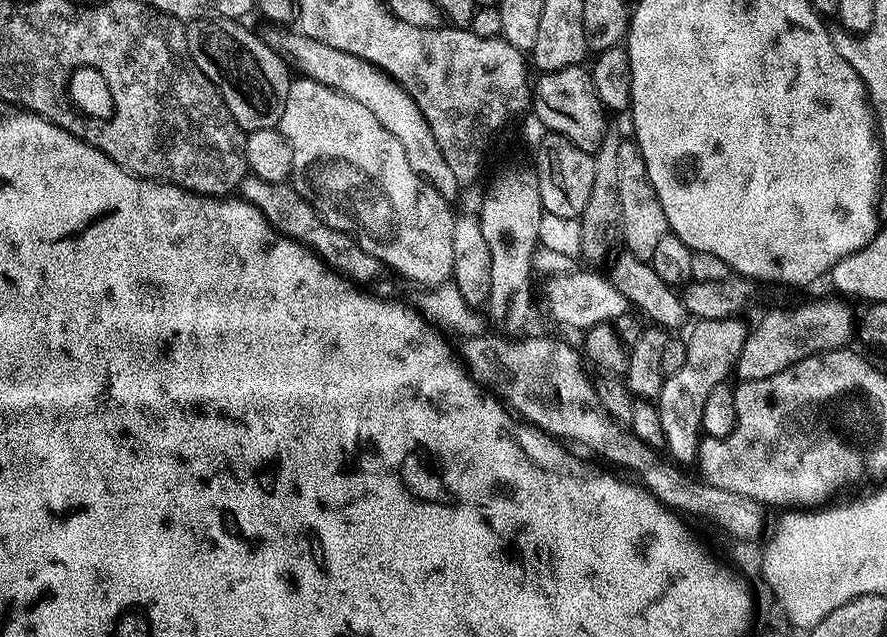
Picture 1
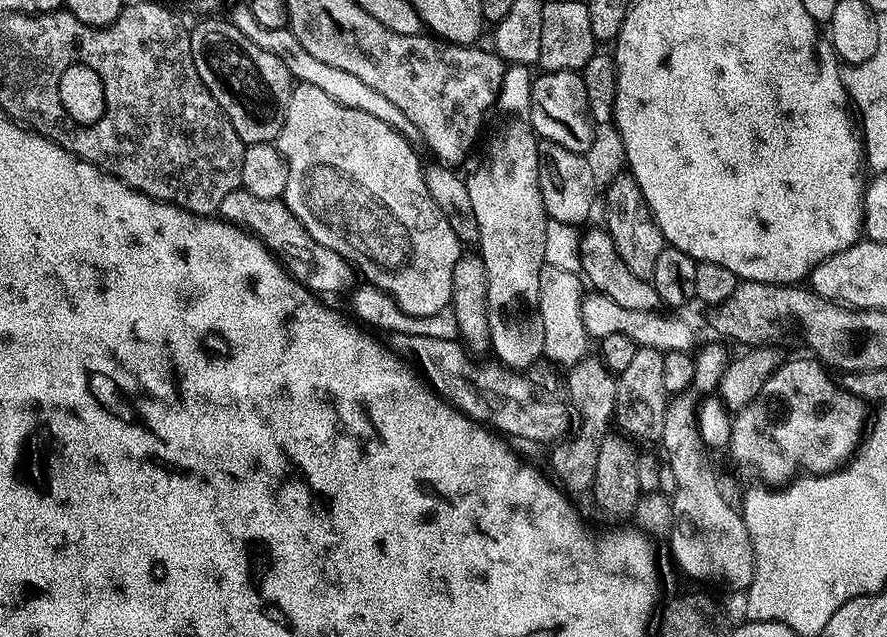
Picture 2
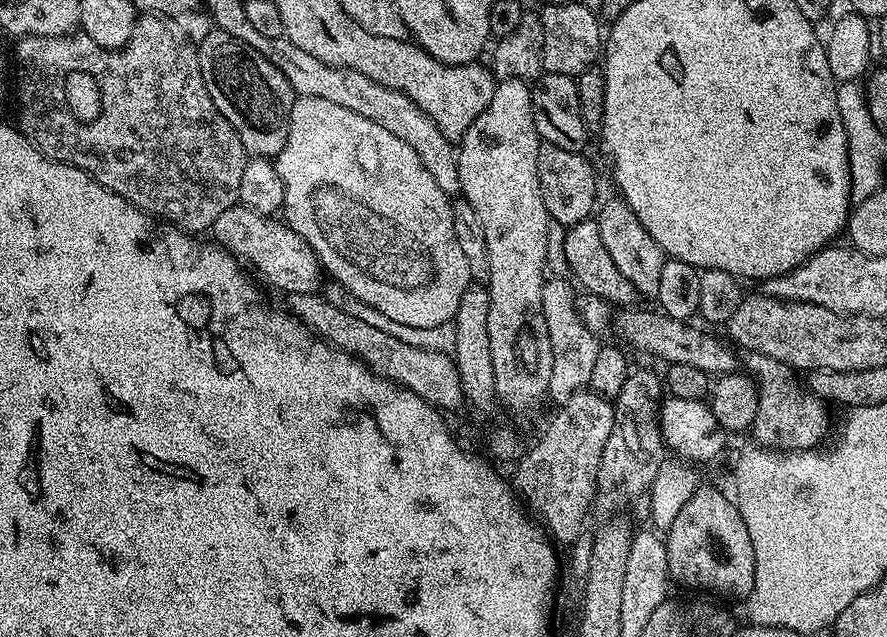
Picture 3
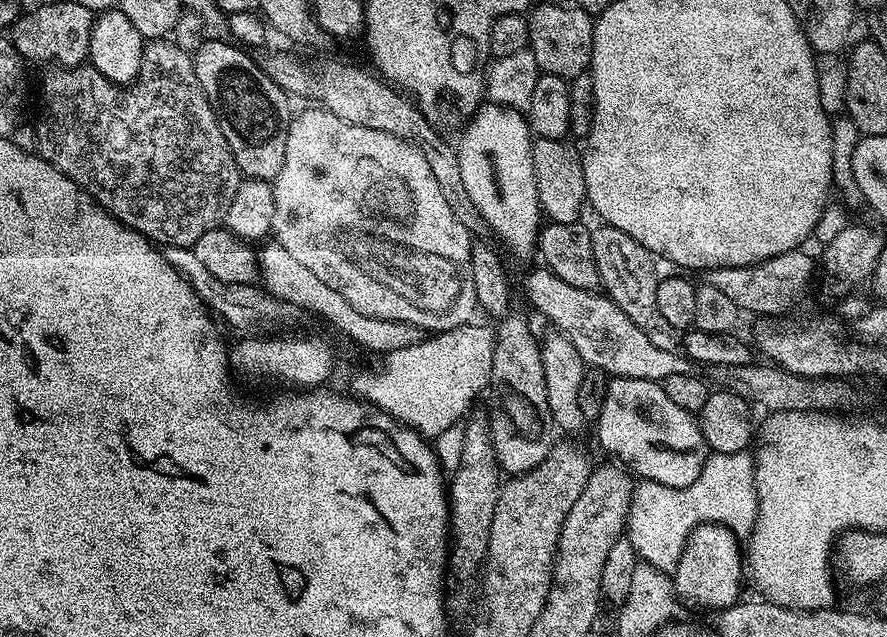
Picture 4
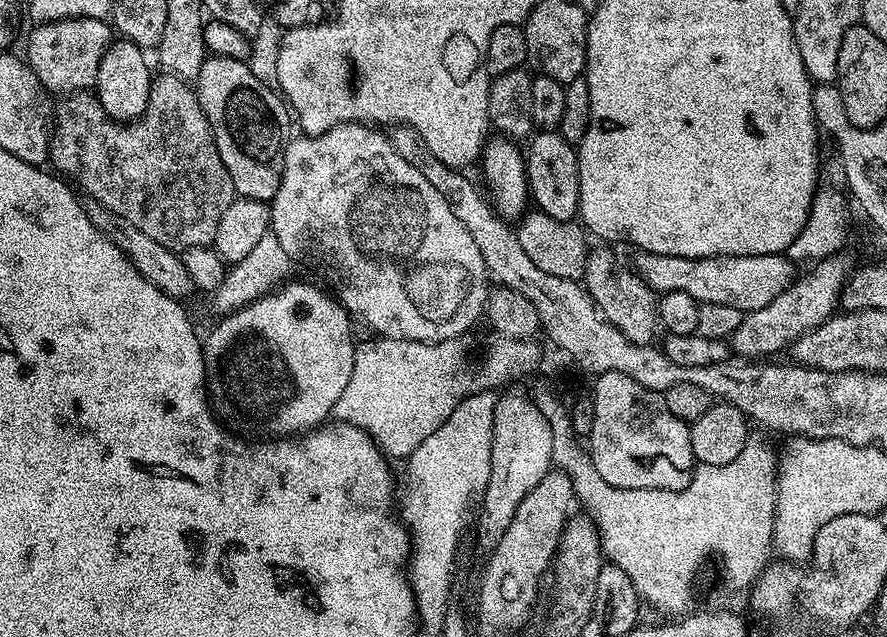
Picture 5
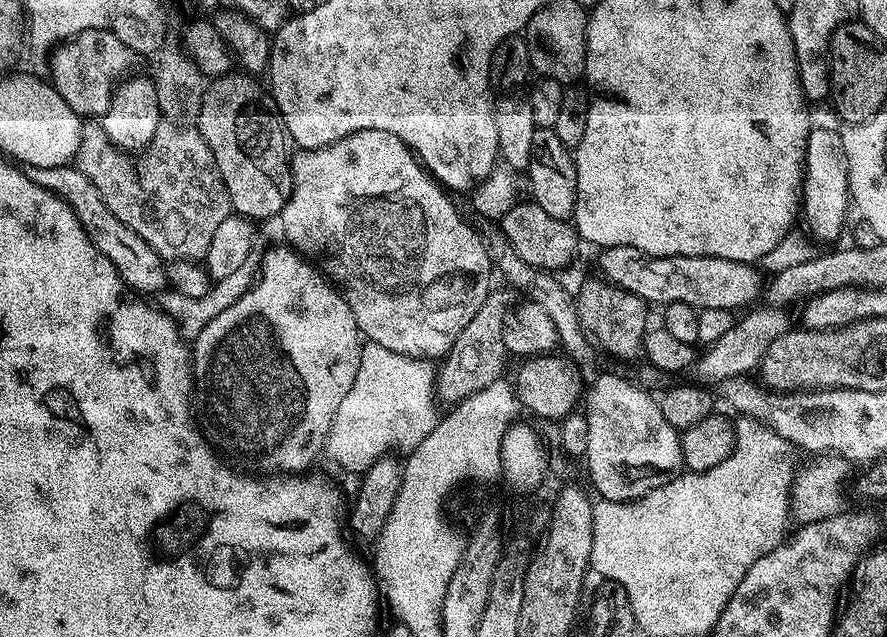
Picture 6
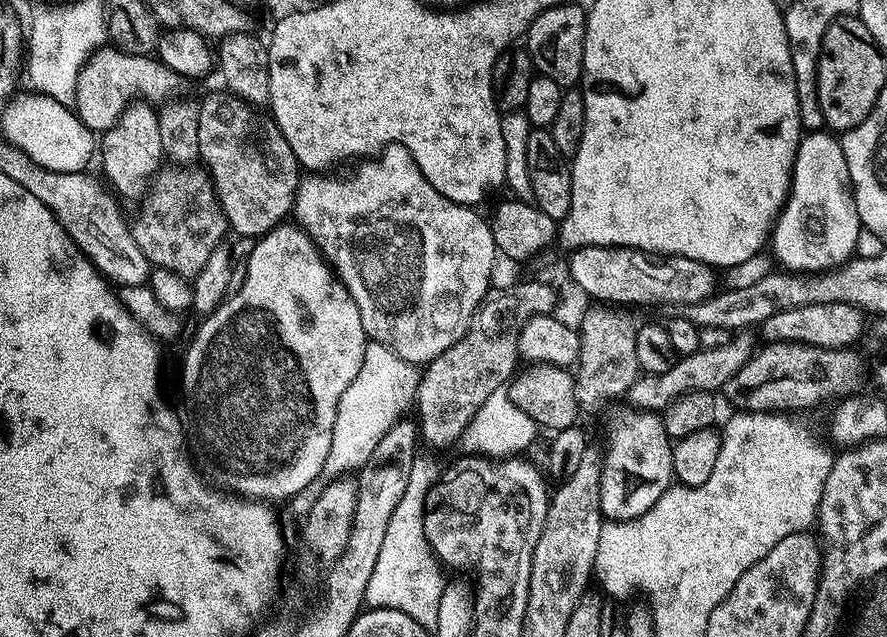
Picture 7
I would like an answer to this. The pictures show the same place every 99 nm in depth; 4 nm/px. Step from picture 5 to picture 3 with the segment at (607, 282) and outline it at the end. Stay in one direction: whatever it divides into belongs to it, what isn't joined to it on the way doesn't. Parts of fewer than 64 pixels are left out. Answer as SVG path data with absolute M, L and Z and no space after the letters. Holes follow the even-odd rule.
M623 198L615 199L608 200L605 204L603 201L599 205L598 215L595 217L598 231L602 236L602 244L610 254L611 261L614 262L619 274L630 282L635 295L640 298L642 296L654 298L658 294L658 281L662 275L666 254L660 249L658 242L654 242L654 238L650 238L650 234L646 234L642 222L638 222L638 218L630 210L628 203Z

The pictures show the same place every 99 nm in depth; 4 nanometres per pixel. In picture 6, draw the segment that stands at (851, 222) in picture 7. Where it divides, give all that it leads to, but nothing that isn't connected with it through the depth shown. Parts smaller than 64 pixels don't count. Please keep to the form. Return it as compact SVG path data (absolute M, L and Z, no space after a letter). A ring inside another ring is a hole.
M813 127L804 151L802 173L802 224L816 240L836 240L850 212L848 195L848 155L837 129Z

